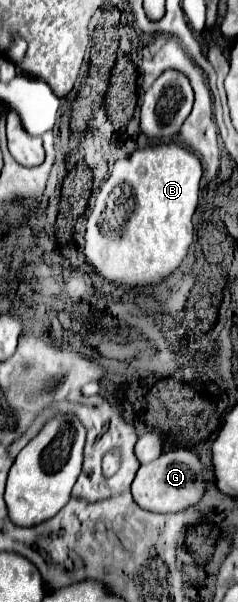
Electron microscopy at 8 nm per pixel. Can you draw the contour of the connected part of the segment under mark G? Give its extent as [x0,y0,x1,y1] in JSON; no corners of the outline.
[131,449,209,513]

